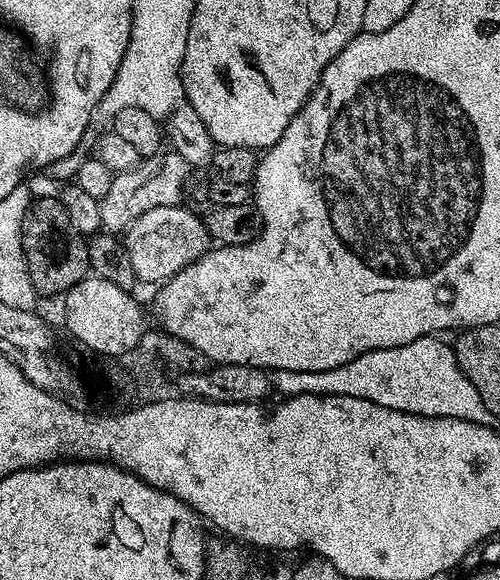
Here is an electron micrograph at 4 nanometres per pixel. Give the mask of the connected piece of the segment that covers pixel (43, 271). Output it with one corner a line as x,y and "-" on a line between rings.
58,198
33,199
22,218
22,250
30,270
30,282
41,297
63,297
78,281
89,275
85,237
70,226
70,217

